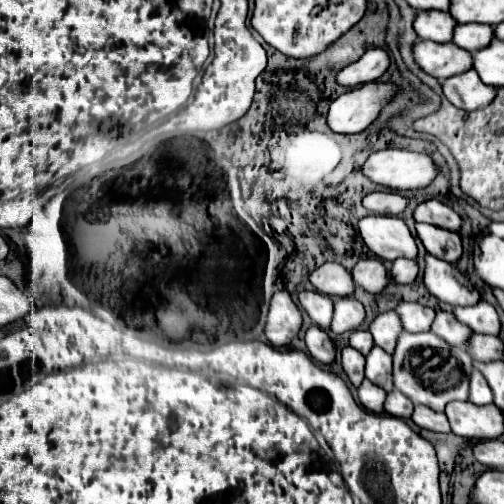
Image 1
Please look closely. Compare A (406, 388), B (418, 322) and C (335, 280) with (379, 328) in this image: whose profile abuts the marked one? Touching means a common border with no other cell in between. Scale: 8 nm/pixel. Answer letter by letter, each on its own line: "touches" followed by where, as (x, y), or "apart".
A: touches (396, 341)
B: touches (400, 318)
C: apart

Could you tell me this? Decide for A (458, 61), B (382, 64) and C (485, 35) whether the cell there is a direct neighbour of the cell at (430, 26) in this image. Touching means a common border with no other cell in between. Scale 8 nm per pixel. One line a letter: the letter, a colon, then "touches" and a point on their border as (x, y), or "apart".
A: touches (434, 41)
B: apart
C: touches (453, 31)

